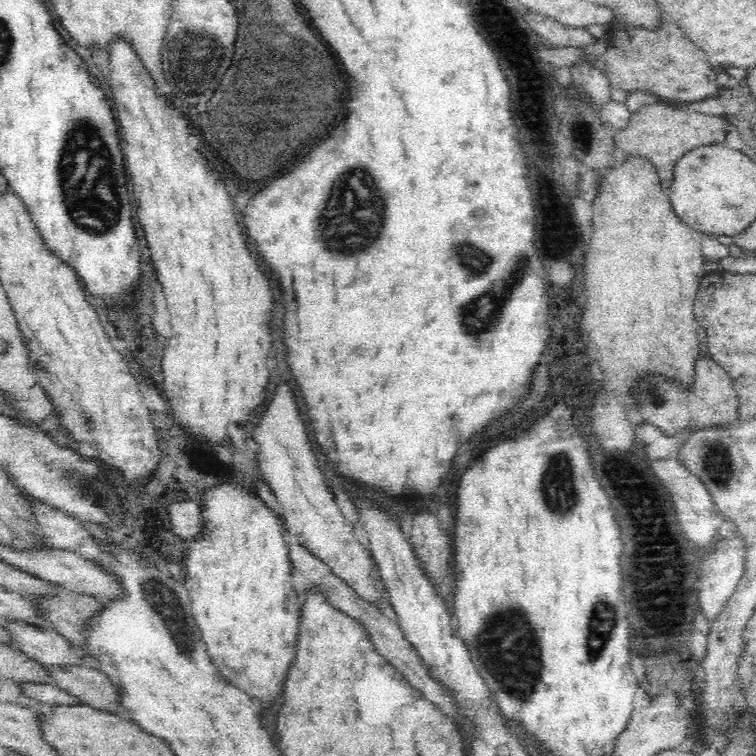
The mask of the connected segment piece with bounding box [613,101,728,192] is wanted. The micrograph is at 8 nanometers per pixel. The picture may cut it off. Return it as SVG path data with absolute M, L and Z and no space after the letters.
M668 102L646 103L630 115L628 124L613 135L615 149L624 154L628 163L632 159L644 159L654 167L660 187L668 192L674 178L674 164L692 148L704 144L718 144L724 140L724 116L708 115L702 112L686 112L674 109Z

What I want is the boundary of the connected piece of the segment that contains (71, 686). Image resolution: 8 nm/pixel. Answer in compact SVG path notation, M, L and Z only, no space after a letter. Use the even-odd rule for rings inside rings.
M82 662L76 664L50 664L44 666L48 682L54 683L68 694L76 697L82 705L114 712L118 706L116 687L110 679L93 666Z

